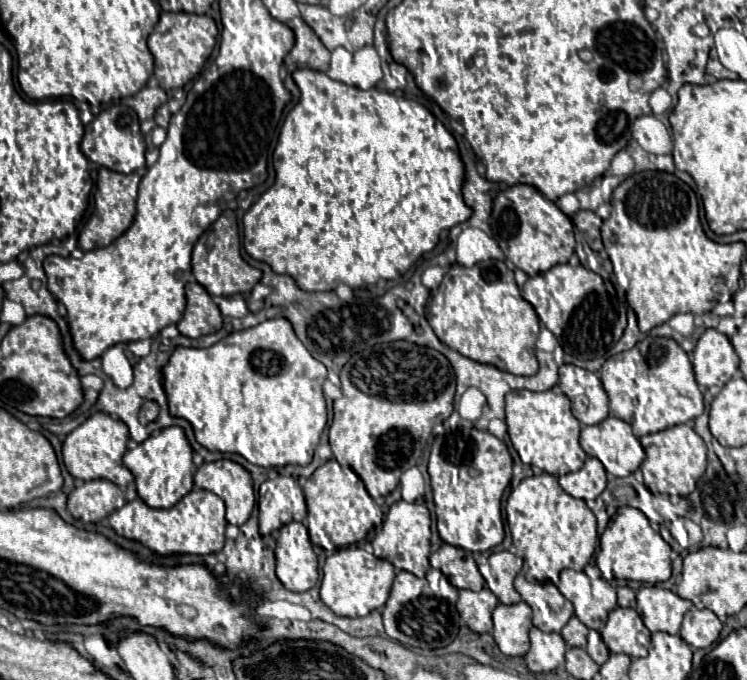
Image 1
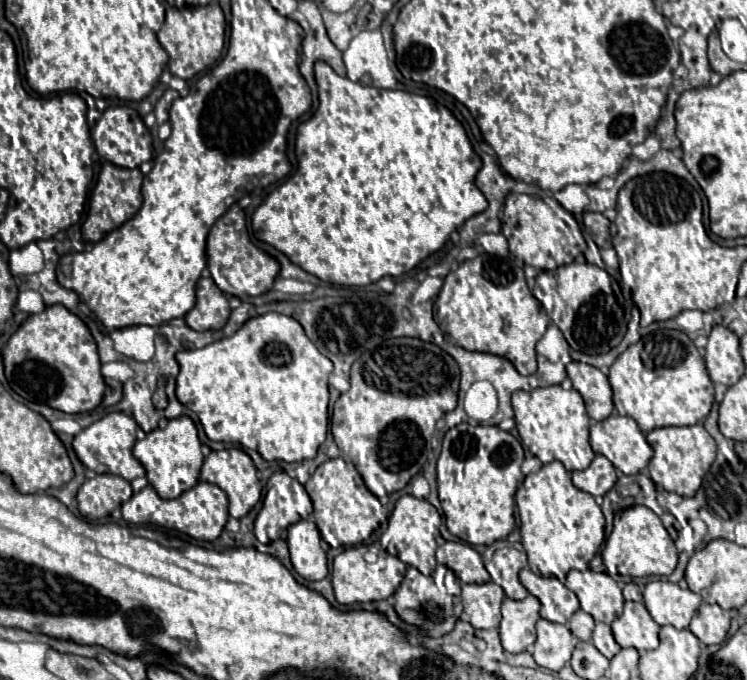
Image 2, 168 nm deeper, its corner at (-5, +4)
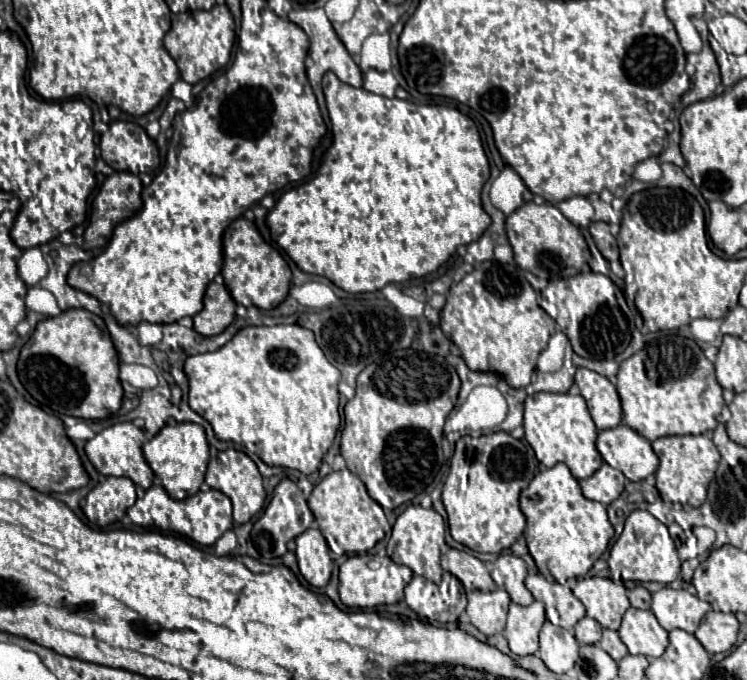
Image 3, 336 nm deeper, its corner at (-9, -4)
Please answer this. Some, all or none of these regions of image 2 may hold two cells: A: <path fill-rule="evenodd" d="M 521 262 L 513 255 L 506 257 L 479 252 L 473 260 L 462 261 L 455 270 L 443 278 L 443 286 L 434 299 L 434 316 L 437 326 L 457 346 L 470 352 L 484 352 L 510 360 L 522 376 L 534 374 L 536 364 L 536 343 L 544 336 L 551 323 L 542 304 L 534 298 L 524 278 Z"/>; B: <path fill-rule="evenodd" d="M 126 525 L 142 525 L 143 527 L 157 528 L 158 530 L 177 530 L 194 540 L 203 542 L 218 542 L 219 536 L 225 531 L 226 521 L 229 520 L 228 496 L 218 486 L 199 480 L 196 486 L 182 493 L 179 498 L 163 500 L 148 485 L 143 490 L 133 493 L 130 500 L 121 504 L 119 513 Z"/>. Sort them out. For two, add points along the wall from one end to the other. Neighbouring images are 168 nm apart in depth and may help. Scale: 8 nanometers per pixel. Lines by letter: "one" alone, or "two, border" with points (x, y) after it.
A: one
B: one

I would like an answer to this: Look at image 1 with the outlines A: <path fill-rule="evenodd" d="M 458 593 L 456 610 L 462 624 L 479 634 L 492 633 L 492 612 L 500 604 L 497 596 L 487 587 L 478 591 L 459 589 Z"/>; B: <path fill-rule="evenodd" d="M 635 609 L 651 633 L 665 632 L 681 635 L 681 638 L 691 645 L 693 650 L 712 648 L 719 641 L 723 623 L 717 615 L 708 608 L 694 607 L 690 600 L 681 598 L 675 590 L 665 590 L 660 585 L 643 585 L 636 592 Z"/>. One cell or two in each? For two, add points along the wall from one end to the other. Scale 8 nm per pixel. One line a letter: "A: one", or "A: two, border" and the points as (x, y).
A: one
B: two, border (693, 607), (684, 614), (680, 623), (679, 634)

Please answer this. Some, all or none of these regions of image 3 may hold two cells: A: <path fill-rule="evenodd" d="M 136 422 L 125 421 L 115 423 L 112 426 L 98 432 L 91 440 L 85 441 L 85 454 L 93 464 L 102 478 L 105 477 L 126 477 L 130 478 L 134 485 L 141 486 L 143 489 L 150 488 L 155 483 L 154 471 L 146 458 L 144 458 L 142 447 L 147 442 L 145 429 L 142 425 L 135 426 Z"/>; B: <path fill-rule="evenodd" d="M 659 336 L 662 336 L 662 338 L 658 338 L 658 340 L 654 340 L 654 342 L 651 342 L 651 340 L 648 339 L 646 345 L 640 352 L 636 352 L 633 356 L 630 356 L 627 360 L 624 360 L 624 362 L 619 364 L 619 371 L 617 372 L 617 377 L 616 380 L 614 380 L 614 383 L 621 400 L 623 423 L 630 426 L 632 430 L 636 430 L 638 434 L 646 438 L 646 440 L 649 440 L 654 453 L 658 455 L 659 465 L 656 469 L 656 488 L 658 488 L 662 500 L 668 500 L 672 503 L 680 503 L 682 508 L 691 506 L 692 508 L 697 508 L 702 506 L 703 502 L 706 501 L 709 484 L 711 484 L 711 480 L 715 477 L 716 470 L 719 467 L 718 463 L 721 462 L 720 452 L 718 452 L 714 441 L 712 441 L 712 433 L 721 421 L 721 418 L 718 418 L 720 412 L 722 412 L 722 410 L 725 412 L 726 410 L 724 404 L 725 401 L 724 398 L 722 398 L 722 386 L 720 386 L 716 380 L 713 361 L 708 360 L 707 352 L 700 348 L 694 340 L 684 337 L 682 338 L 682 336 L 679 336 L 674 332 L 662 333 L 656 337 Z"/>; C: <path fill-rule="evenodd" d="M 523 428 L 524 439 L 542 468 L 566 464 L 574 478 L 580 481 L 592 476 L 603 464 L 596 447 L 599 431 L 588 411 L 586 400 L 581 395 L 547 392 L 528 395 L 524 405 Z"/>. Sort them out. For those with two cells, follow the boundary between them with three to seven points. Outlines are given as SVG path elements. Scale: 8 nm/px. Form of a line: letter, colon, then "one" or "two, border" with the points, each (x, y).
A: one
B: two, border (711, 434), (670, 434), (657, 437), (650, 442)
C: one

